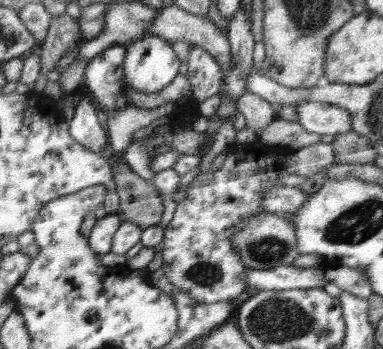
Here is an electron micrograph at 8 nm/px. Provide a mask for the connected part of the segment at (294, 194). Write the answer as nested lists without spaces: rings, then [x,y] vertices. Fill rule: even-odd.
[[[277,185],[265,193],[262,200],[263,208],[265,211],[283,217],[290,222],[308,196],[300,188]]]

